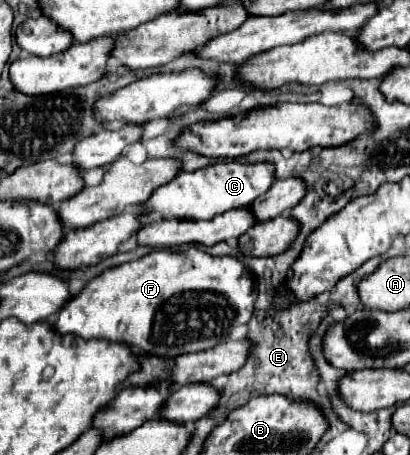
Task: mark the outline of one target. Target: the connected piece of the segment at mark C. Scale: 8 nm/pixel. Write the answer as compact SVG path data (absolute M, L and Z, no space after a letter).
M217 162L195 172L181 172L169 184L157 188L153 196L145 202L145 212L159 212L165 218L177 220L211 220L231 208L245 208L257 196L265 194L275 182L273 162Z

